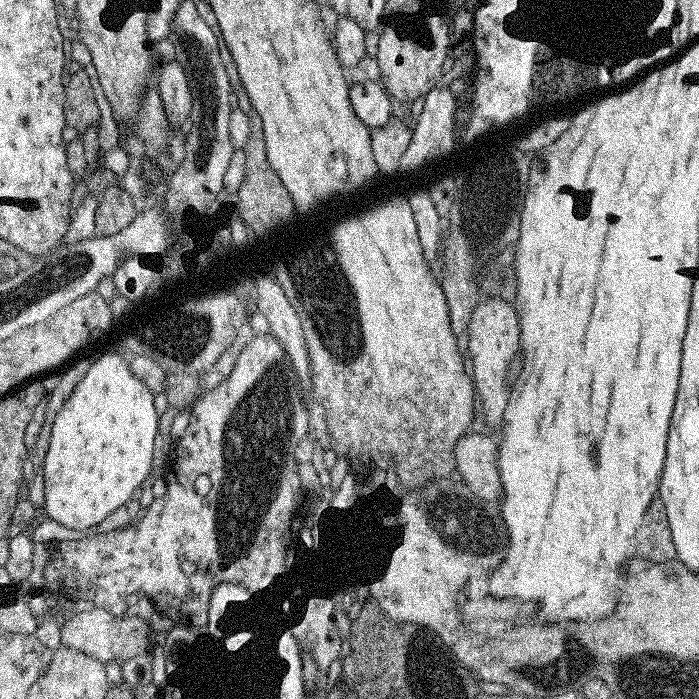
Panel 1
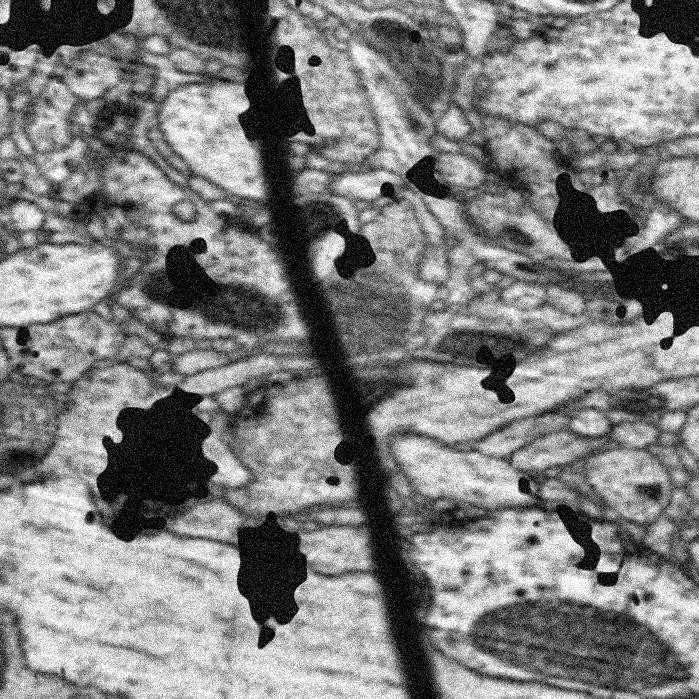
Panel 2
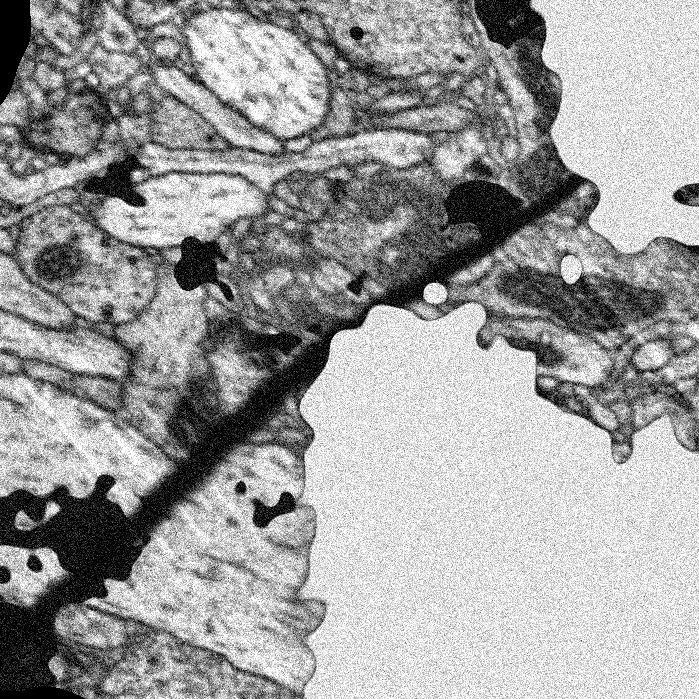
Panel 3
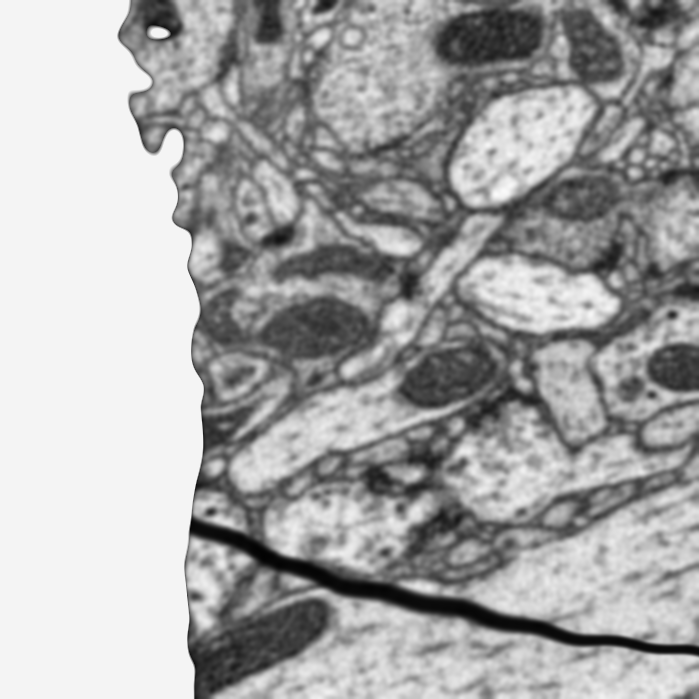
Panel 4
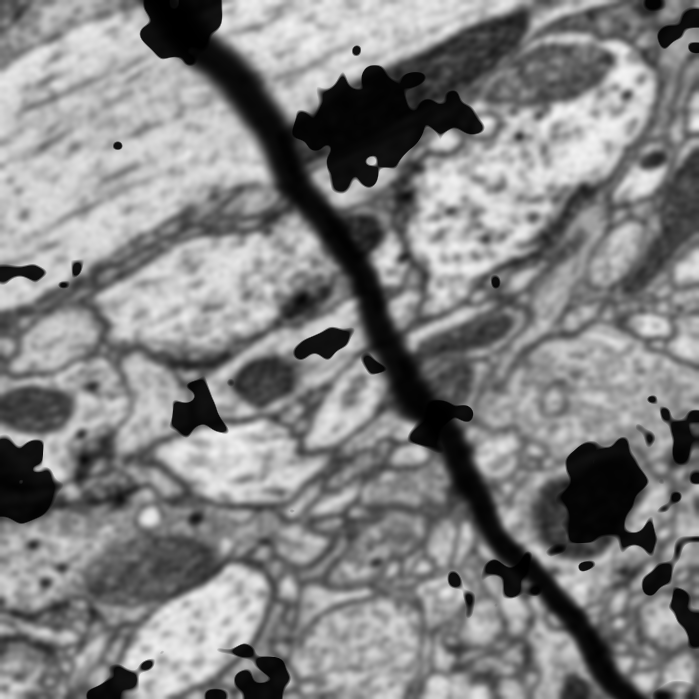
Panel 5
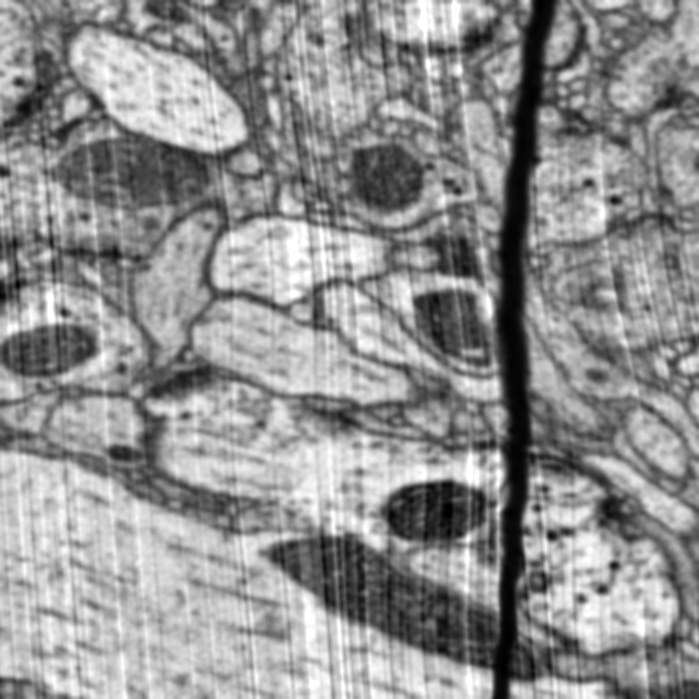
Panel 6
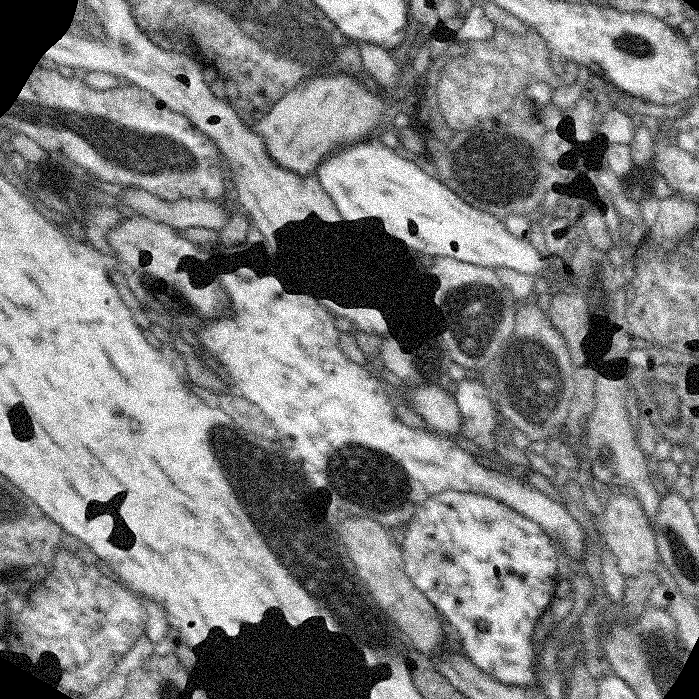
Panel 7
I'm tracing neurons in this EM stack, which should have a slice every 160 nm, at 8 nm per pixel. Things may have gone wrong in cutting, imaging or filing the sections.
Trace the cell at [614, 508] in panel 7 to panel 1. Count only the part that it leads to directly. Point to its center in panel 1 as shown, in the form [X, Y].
[409, 58]

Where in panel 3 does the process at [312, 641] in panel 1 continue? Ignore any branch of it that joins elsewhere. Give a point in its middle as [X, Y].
[99, 278]

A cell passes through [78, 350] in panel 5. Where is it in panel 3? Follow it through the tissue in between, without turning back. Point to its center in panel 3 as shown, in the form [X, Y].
[7, 285]

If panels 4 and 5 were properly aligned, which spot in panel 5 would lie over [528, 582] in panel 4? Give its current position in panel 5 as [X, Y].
[169, 186]

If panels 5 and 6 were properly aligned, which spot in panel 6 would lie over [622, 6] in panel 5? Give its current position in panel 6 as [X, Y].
[669, 692]

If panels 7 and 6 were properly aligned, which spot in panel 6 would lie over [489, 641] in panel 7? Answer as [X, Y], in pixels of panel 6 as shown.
[579, 590]

